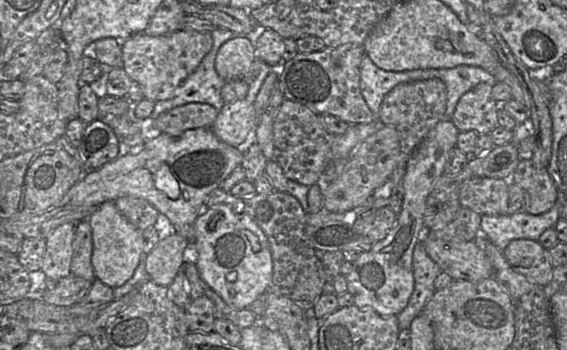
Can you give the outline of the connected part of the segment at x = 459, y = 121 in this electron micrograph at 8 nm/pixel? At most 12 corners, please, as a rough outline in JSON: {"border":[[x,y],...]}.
{"border":[[492,86],[460,97],[451,121],[460,132],[498,126]]}

